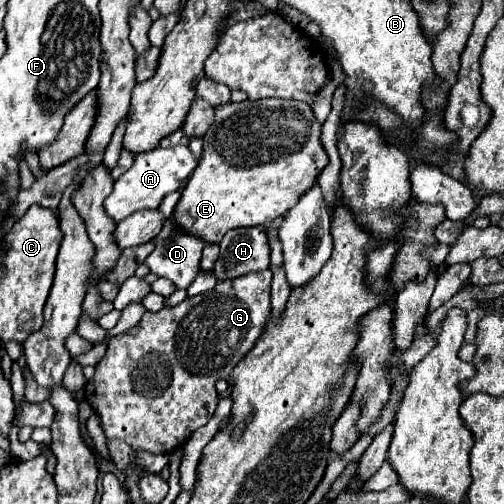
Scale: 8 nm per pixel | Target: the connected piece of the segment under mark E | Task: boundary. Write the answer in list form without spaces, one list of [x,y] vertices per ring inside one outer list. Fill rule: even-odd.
[[[261,99],[223,105],[223,109],[215,109],[215,123],[207,135],[203,135],[201,161],[183,189],[173,217],[179,227],[191,235],[199,235],[207,243],[219,243],[223,235],[235,227],[265,227],[297,205],[299,197],[317,183],[327,163],[329,157],[321,143],[321,123],[315,119],[311,105],[295,99]]]

